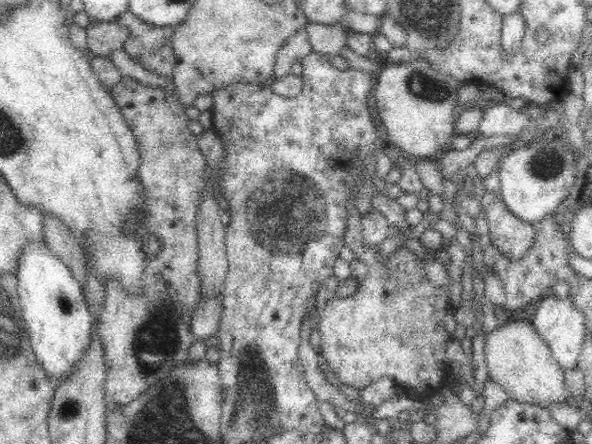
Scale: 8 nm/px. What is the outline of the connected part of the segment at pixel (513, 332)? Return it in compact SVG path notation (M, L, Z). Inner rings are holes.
M511 320L487 336L485 362L491 381L503 388L507 398L520 405L531 405L552 412L559 405L573 409L575 397L564 381L564 371L553 358L549 345L539 337L528 321Z

